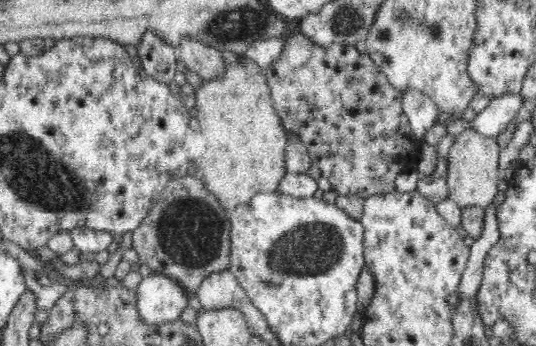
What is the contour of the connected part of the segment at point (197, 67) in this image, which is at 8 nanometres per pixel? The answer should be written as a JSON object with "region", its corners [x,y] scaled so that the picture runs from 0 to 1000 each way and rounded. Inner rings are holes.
{"region":[[[340,110],[328,142],[334,179],[366,208],[377,231],[407,225],[422,202],[422,182],[409,145],[362,110]]]}

